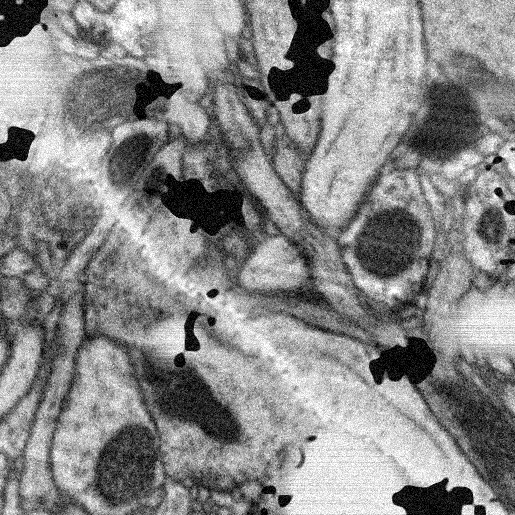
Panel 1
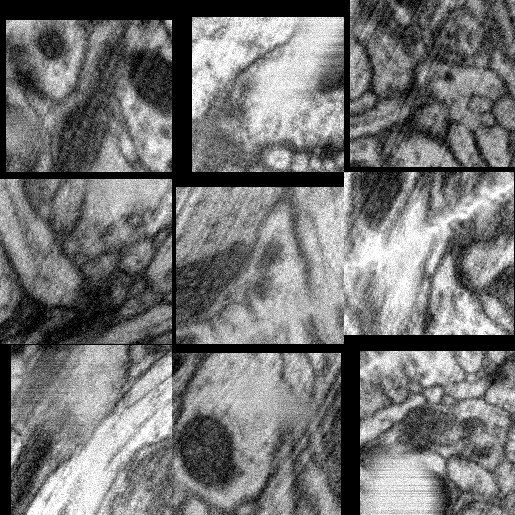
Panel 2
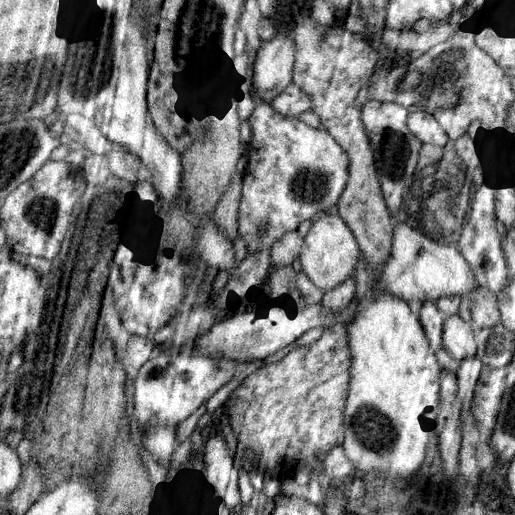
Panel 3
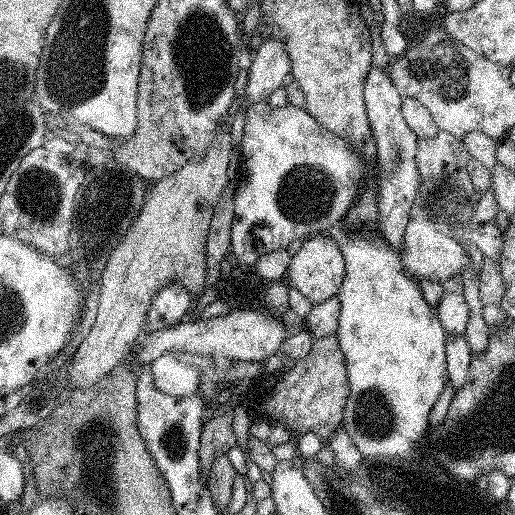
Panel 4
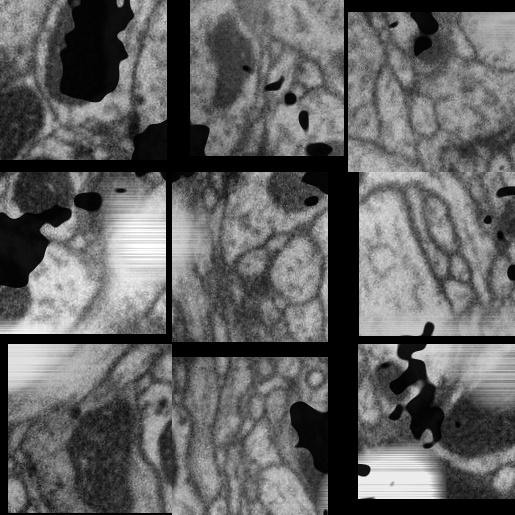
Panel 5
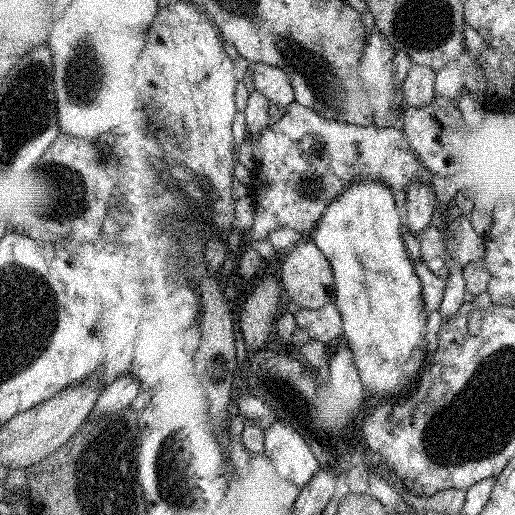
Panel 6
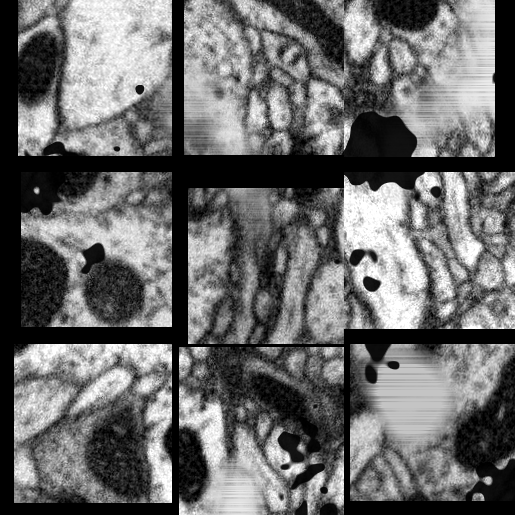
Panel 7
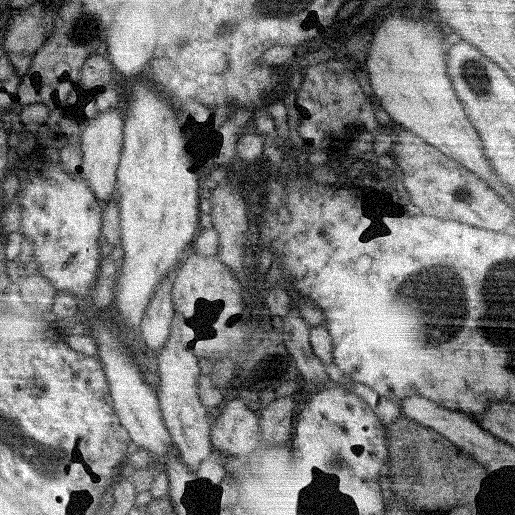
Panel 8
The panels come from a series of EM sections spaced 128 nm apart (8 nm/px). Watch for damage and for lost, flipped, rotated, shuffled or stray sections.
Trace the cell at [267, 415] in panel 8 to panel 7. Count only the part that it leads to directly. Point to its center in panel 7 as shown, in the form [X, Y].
[247, 456]

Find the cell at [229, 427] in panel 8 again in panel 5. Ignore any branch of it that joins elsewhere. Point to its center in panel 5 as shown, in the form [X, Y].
[280, 488]

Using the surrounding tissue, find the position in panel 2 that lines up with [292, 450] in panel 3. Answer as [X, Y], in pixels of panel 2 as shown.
[337, 118]

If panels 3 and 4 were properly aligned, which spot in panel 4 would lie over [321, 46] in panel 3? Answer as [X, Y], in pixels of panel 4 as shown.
[321, 24]

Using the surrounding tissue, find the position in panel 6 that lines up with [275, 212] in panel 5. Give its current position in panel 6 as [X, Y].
[288, 213]

